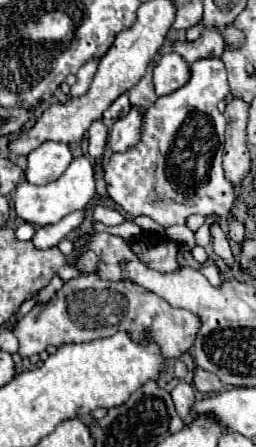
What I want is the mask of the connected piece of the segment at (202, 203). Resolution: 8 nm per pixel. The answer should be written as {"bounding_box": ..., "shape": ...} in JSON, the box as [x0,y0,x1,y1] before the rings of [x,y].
{"bounding_box":[104,57,234,227],"shape":[[[210,57],[210,59],[198,59],[190,65],[190,79],[186,85],[182,85],[180,89],[172,91],[170,95],[162,95],[158,97],[158,101],[146,111],[144,119],[142,119],[142,135],[140,135],[140,141],[138,145],[130,147],[130,151],[124,151],[120,155],[112,155],[110,161],[106,163],[106,169],[104,169],[104,181],[106,181],[106,189],[108,189],[108,195],[116,201],[116,205],[120,205],[128,215],[136,217],[136,215],[148,215],[152,217],[156,223],[160,223],[162,227],[168,227],[168,225],[176,225],[176,223],[184,223],[188,215],[192,213],[200,213],[204,217],[208,217],[210,213],[214,215],[228,215],[230,213],[230,207],[234,203],[234,185],[226,179],[226,173],[222,171],[222,157],[224,157],[224,147],[222,147],[222,139],[224,139],[224,129],[226,129],[226,119],[224,115],[216,109],[218,101],[222,101],[226,95],[228,95],[230,87],[228,87],[228,77],[226,77],[226,65],[222,63],[220,57]]]}

